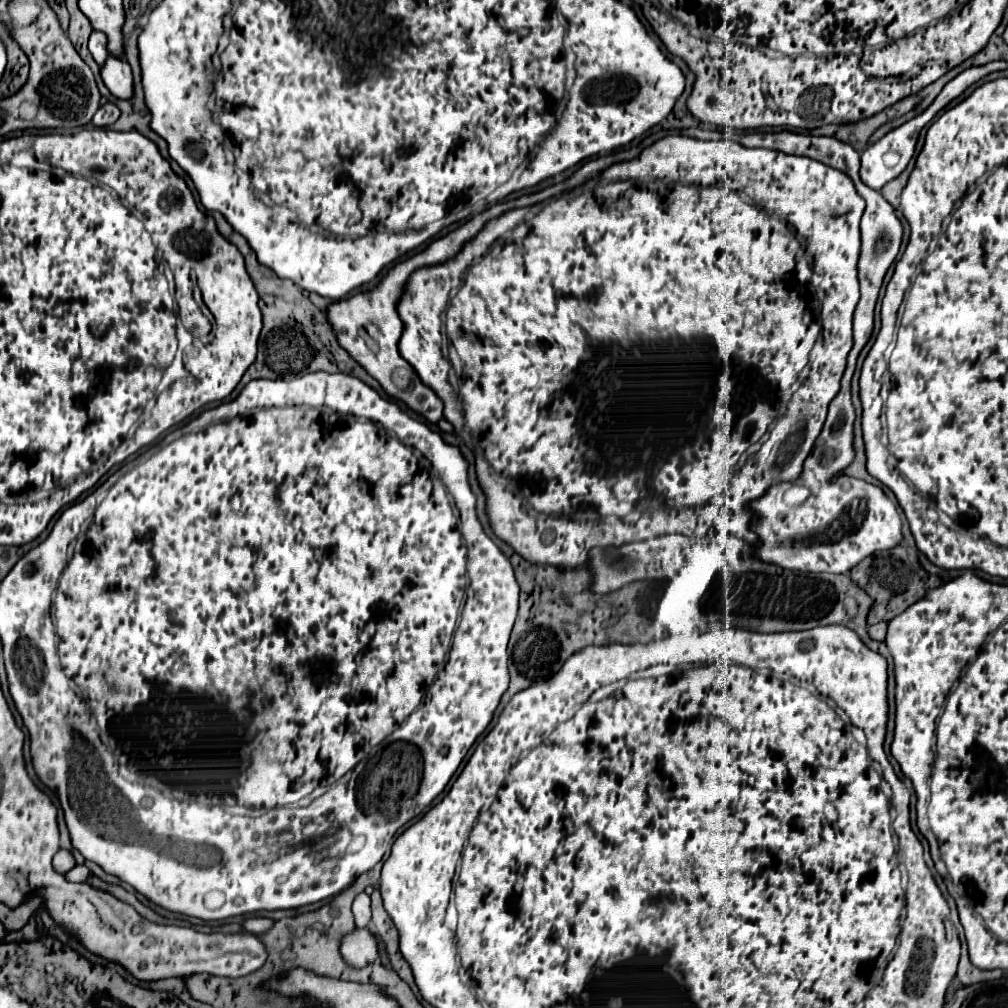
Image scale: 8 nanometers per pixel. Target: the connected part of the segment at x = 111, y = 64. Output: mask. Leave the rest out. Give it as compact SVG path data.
M108 57L106 65L102 67L102 81L116 99L132 99L134 83L132 83L130 65L126 59Z

